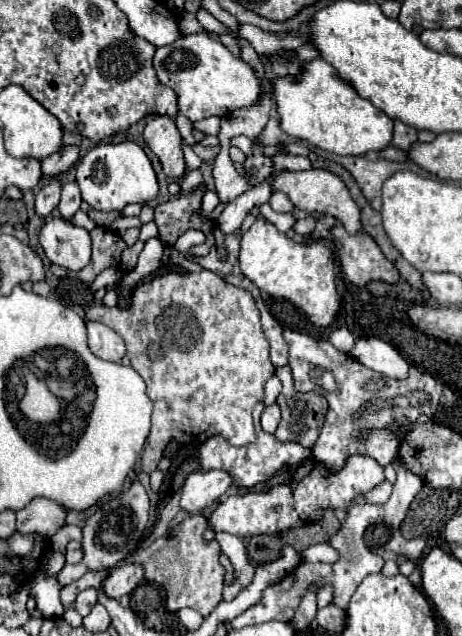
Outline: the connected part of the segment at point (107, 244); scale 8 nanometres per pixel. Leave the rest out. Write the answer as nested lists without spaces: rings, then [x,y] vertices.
[[[95,227],[91,231],[91,239],[93,239],[93,257],[89,261],[87,267],[83,267],[81,271],[77,273],[63,273],[63,269],[59,265],[51,265],[51,271],[55,277],[75,277],[75,279],[81,279],[85,285],[91,285],[93,279],[107,267],[119,267],[119,257],[121,257],[121,251],[127,247],[123,243],[123,239],[113,233],[111,229],[105,229],[105,227]]]

